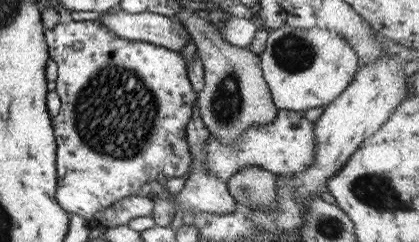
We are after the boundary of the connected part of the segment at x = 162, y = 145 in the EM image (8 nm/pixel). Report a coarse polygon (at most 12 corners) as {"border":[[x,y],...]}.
{"border":[[44,30],[56,201],[88,224],[189,169],[180,53]]}

